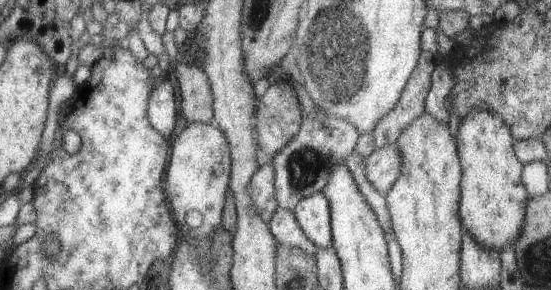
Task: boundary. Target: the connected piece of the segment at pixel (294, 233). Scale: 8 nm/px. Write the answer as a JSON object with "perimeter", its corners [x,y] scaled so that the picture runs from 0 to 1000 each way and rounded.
{"perimeter":[[[512,714],[501,717],[486,776],[503,841],[544,852],[544,859],[555,866],[561,879],[574,883],[574,845],[548,797],[548,783],[537,762],[534,728],[523,728],[523,721],[512,721]]]}

